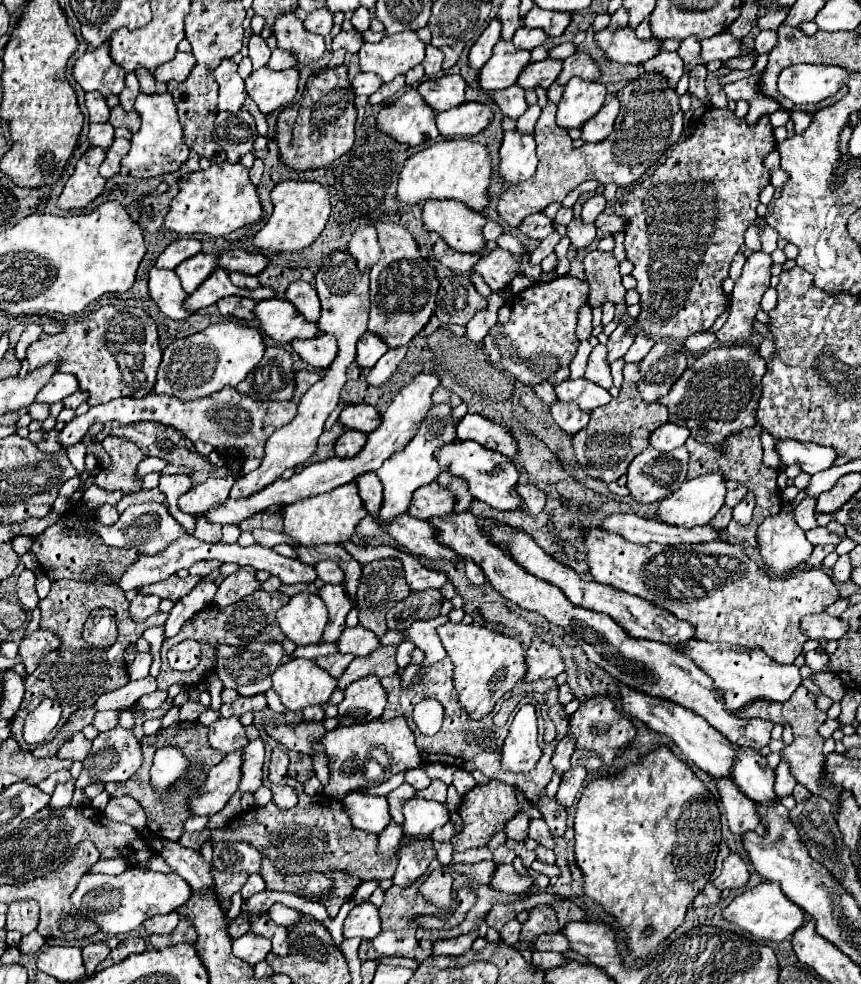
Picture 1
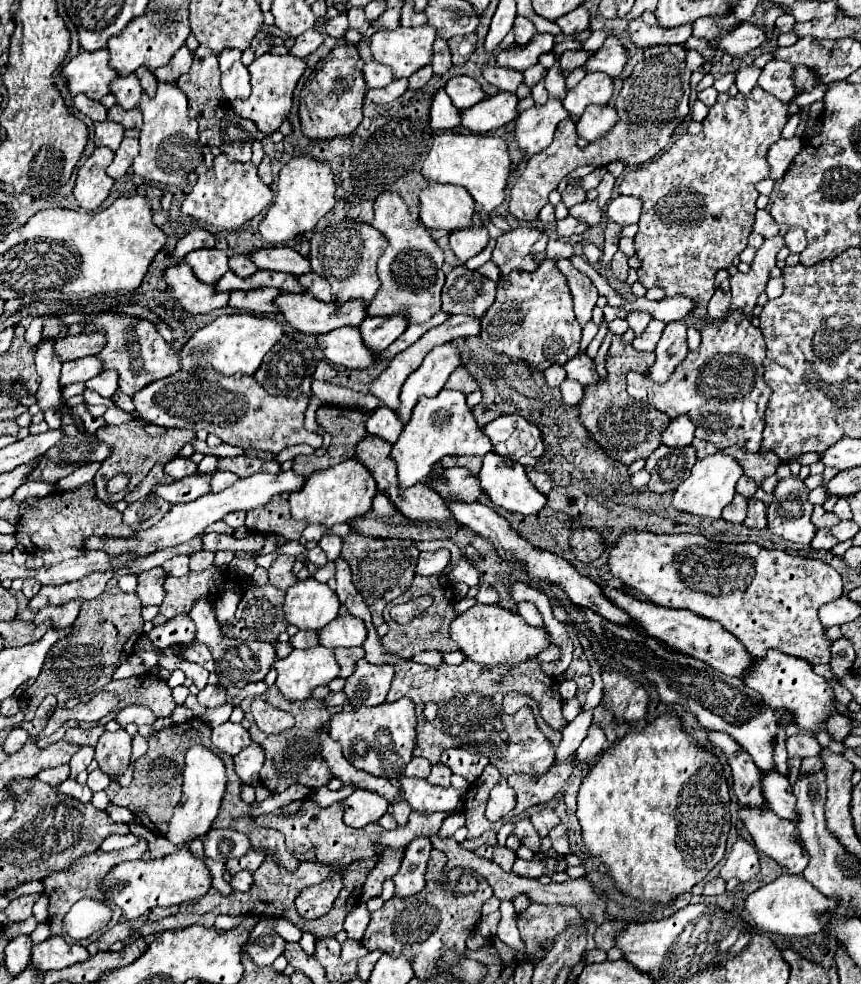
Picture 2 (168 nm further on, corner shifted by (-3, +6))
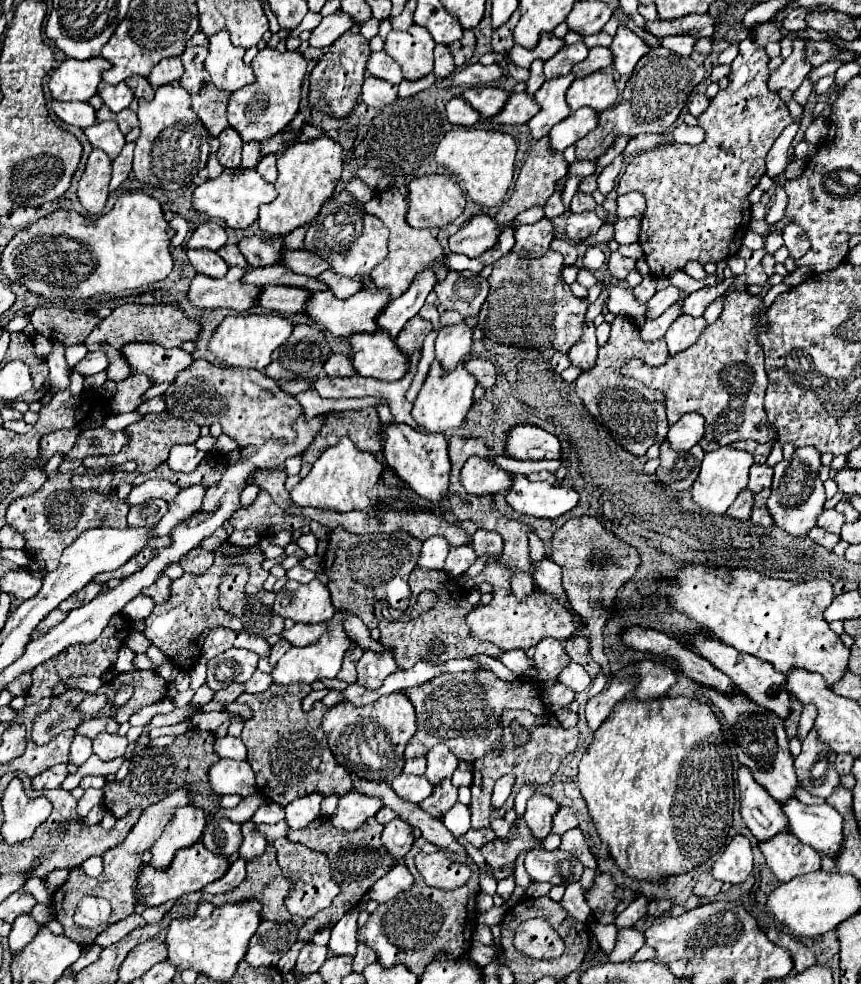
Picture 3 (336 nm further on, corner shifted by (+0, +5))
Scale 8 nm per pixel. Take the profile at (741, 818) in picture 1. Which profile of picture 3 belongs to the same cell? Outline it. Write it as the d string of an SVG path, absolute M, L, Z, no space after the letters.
M780 832L772 840L764 840L764 844L760 844L760 852L780 882L788 882L794 876L816 872L820 868L818 852L800 844L800 840L790 832Z

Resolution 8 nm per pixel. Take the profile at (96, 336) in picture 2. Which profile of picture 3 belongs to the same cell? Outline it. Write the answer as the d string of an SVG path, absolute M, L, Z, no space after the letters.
M124 304L112 310L108 318L104 318L86 338L86 348L96 350L102 346L122 348L128 342L156 342L164 348L180 346L184 340L194 340L200 332L200 326L196 320L190 320L184 316L184 312L178 306L158 304L158 306L142 306L142 304Z

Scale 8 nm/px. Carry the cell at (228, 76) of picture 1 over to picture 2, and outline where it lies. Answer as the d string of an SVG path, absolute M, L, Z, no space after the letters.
M223 49L219 55L221 69L221 89L229 101L247 99L251 95L251 75L249 69L241 63L241 51Z

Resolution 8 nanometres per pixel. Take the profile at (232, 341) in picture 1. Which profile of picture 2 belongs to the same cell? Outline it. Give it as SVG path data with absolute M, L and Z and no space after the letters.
M251 313L225 315L225 317L219 317L213 323L205 325L203 329L193 333L193 337L179 351L181 367L185 371L189 371L189 369L195 369L195 367L211 365L223 375L235 375L235 373L253 375L259 369L263 357L271 351L271 347L283 335L285 335L285 329L275 319L257 317L257 315L251 315Z

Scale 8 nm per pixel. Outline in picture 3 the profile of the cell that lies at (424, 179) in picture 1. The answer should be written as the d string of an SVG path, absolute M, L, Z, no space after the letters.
M454 128L450 130L436 150L436 162L452 174L454 180L468 192L468 196L482 206L498 206L510 188L514 174L516 142L510 134L484 130L484 128Z

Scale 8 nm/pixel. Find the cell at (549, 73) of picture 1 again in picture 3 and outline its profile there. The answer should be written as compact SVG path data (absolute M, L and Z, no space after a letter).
M594 46L594 48L590 48L588 58L582 60L580 64L576 64L576 68L572 68L572 74L576 78L584 78L584 76L588 76L592 72L598 72L598 70L610 66L610 64L612 64L610 50L602 48L602 46Z

